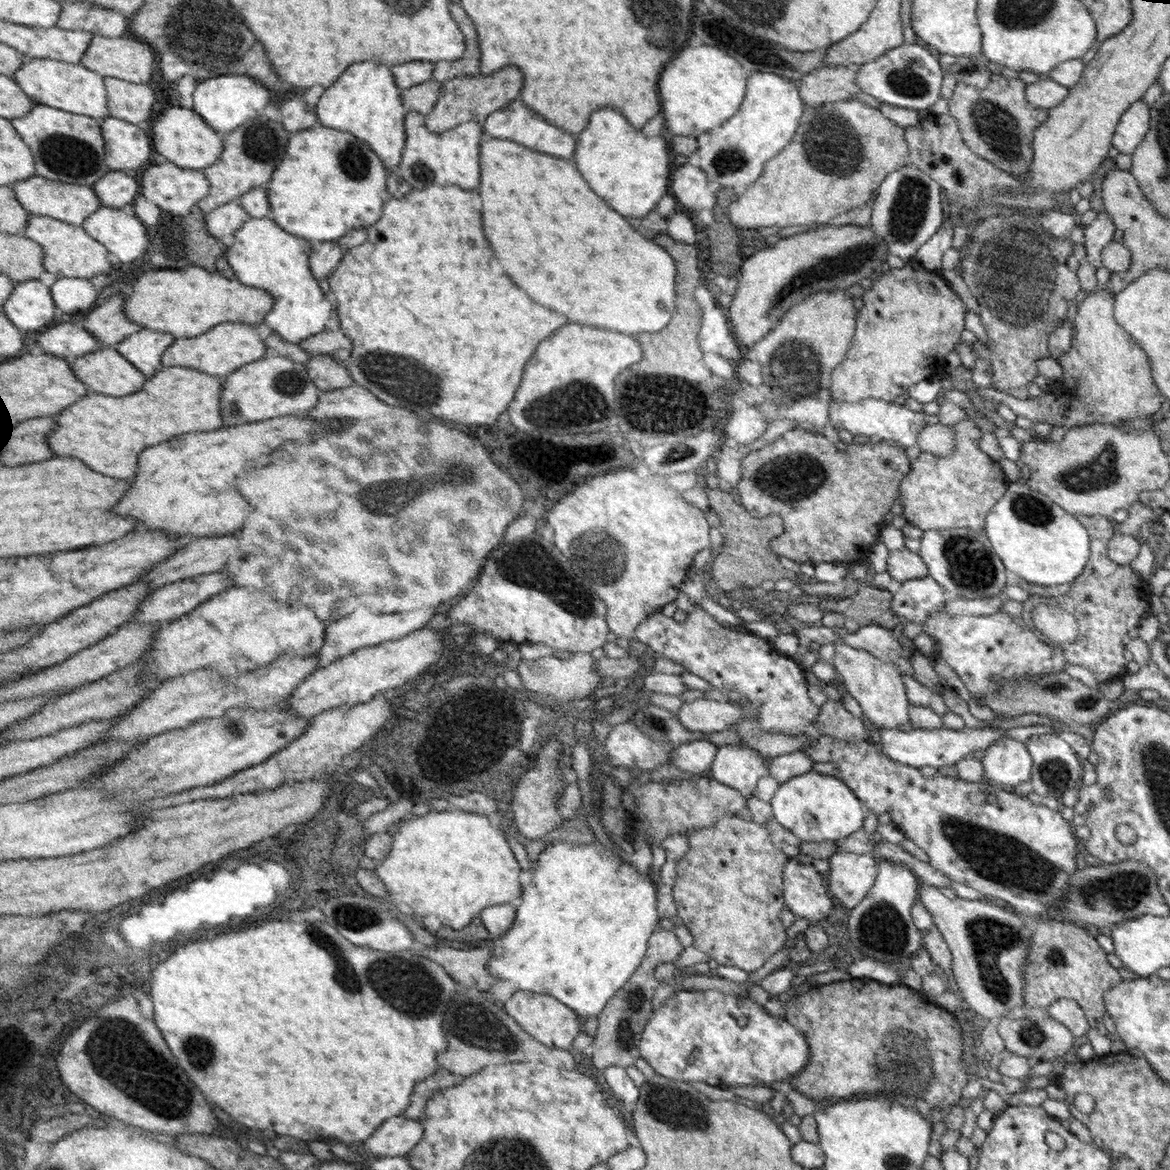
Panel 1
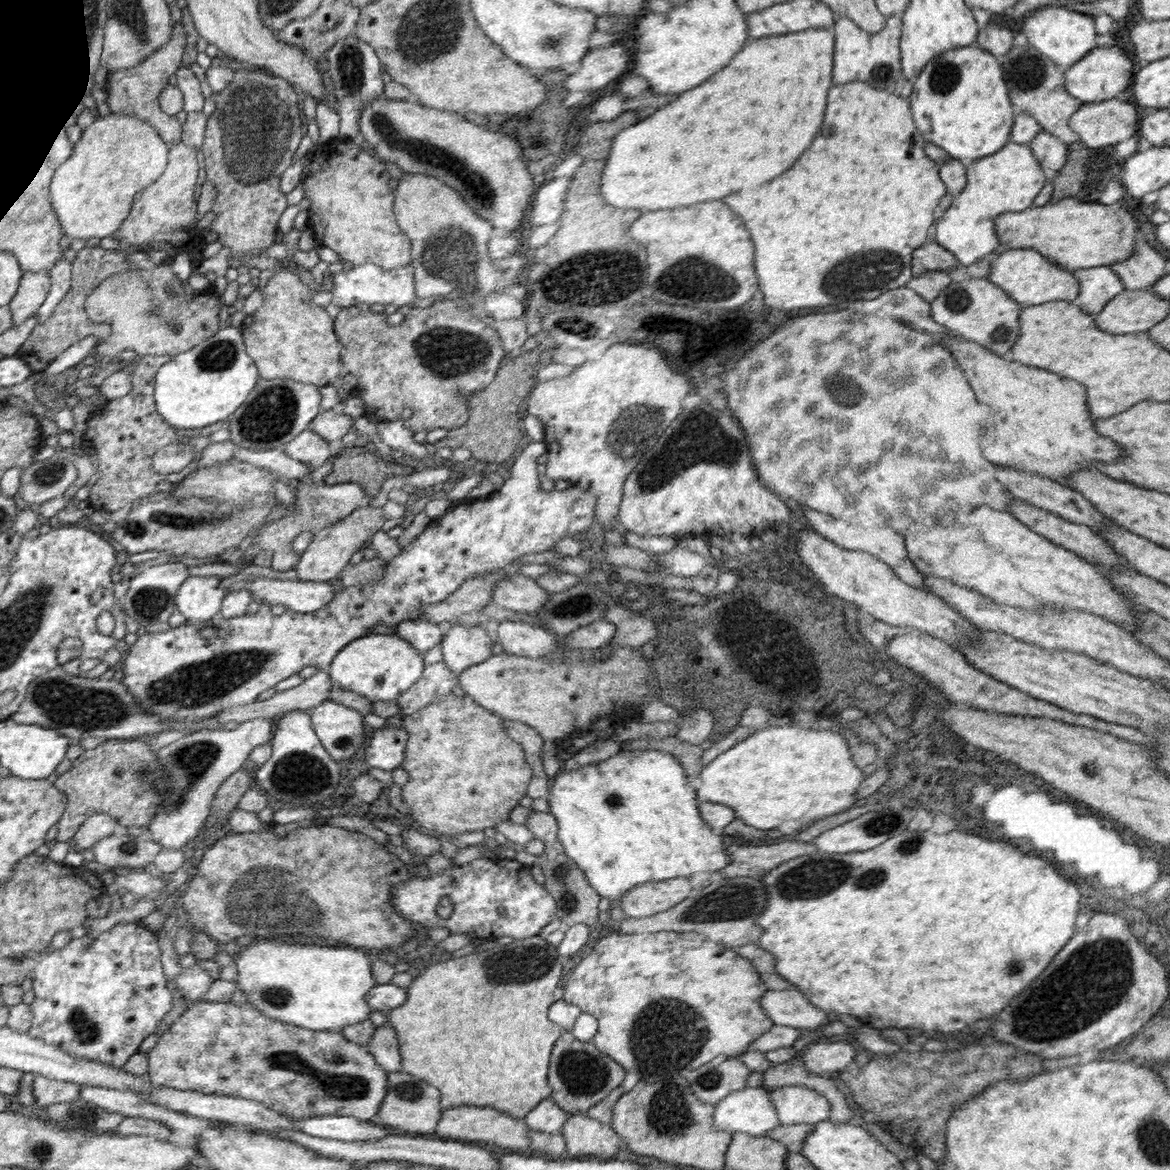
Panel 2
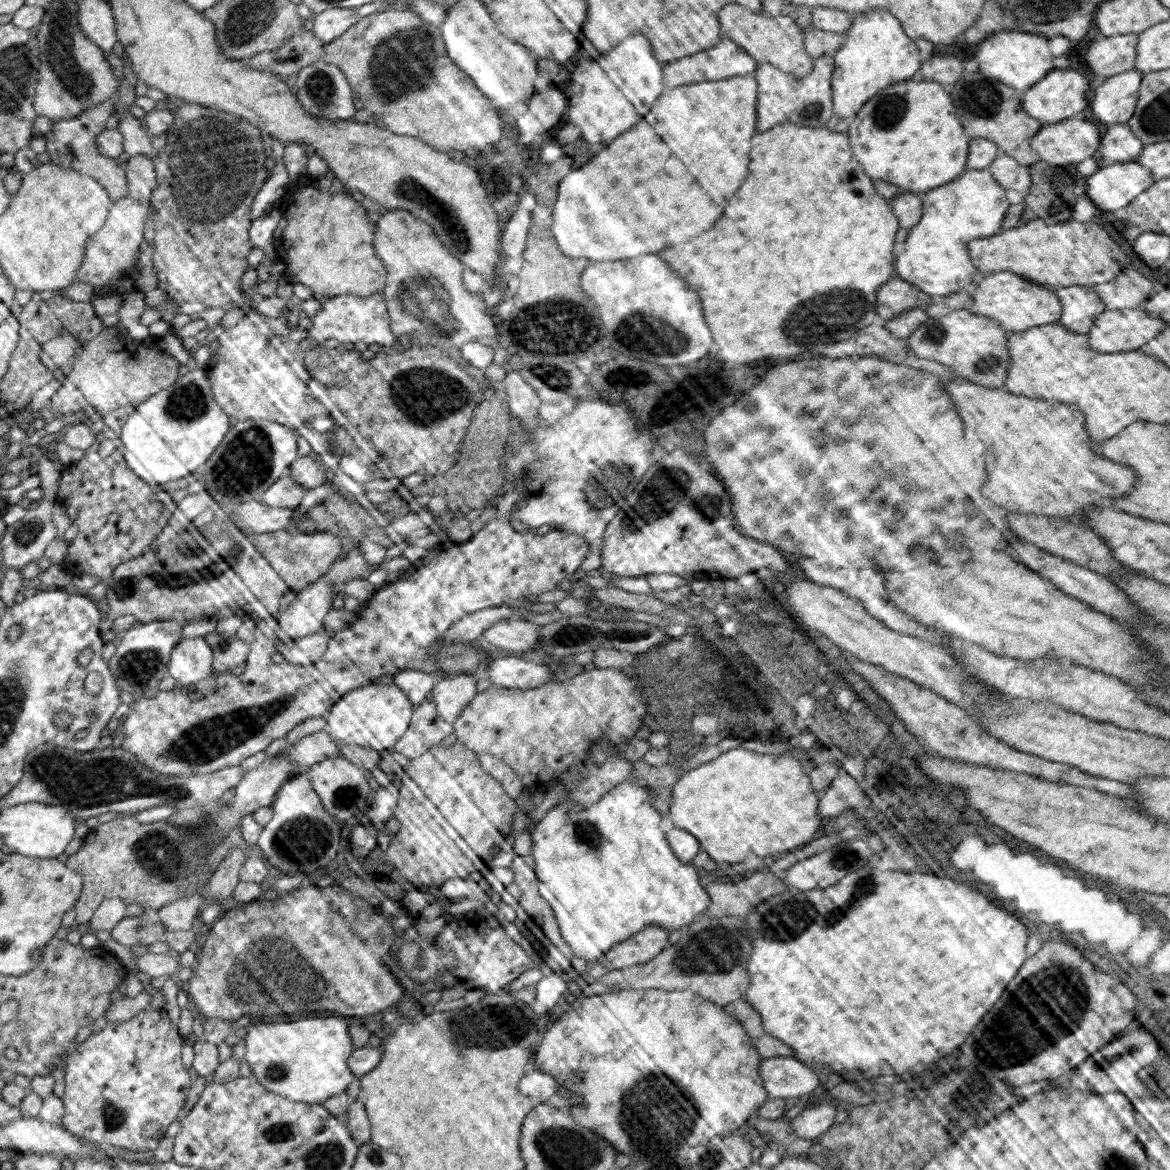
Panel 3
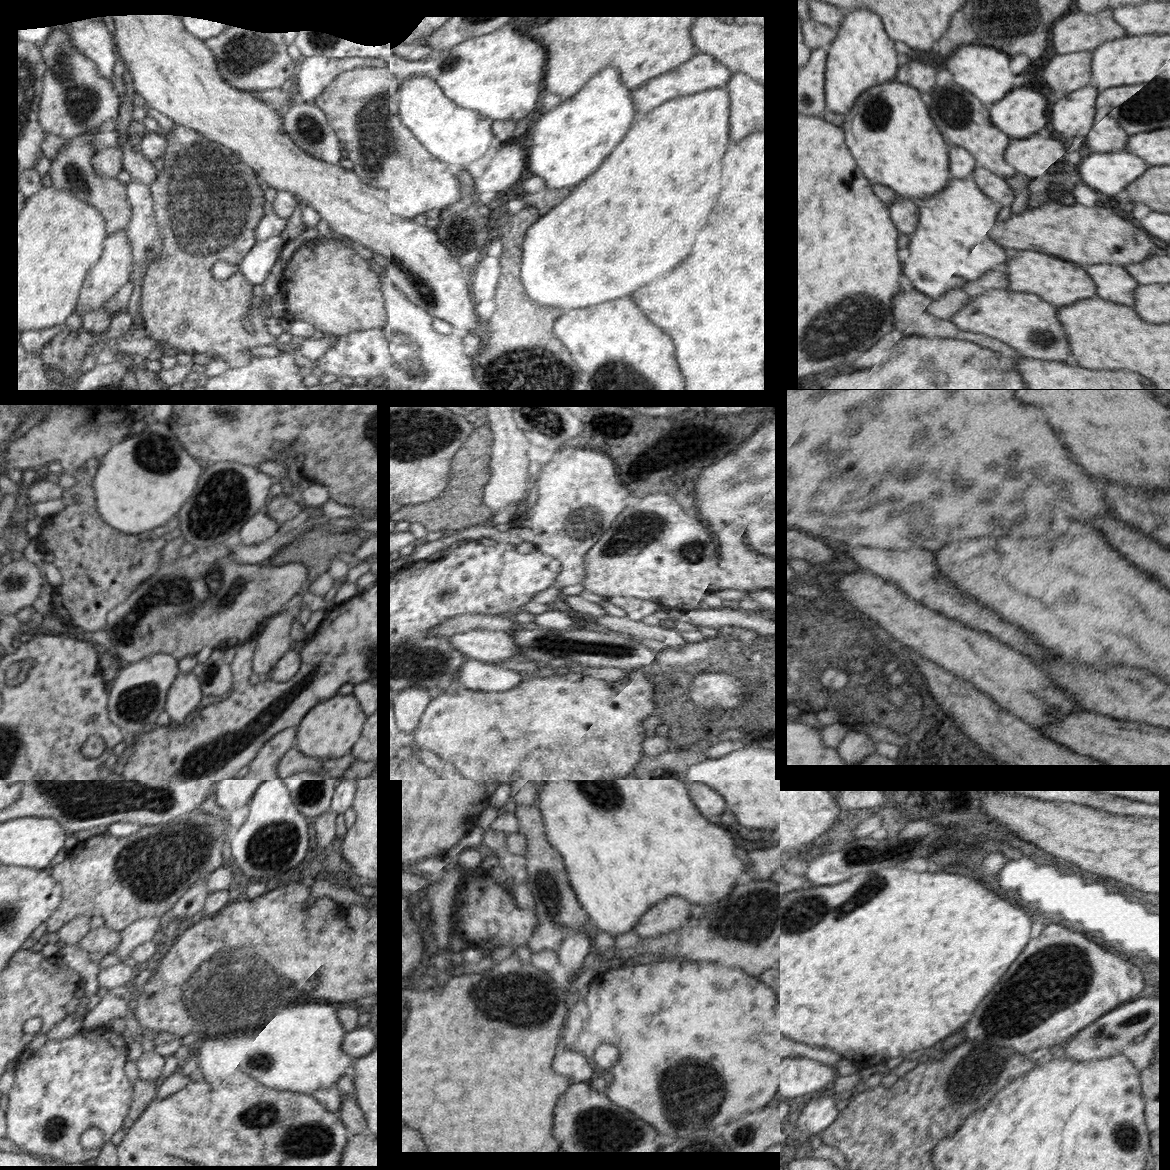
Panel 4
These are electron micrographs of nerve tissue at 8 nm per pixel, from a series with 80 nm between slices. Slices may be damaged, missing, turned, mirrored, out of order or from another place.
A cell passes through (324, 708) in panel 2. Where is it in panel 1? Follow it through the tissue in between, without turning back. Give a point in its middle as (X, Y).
(850, 876)

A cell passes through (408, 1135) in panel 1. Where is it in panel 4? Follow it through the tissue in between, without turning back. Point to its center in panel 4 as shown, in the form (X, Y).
(794, 1077)

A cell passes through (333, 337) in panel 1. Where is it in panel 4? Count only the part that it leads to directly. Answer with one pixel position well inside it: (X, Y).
(912, 308)

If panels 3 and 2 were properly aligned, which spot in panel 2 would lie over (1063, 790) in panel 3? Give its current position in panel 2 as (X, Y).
(1122, 751)

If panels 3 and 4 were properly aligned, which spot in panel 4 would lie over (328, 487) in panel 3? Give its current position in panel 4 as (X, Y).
(298, 518)

